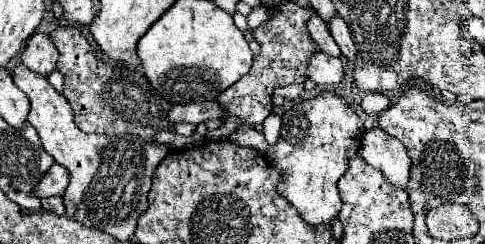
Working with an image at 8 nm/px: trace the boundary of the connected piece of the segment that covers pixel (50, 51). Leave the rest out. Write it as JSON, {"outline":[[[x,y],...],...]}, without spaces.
{"outline":[[[35,32],[27,44],[25,44],[25,50],[23,50],[23,56],[21,56],[21,62],[37,72],[37,74],[51,74],[55,70],[55,64],[57,64],[57,58],[59,58],[59,52],[51,40],[51,36],[47,32]]]}

